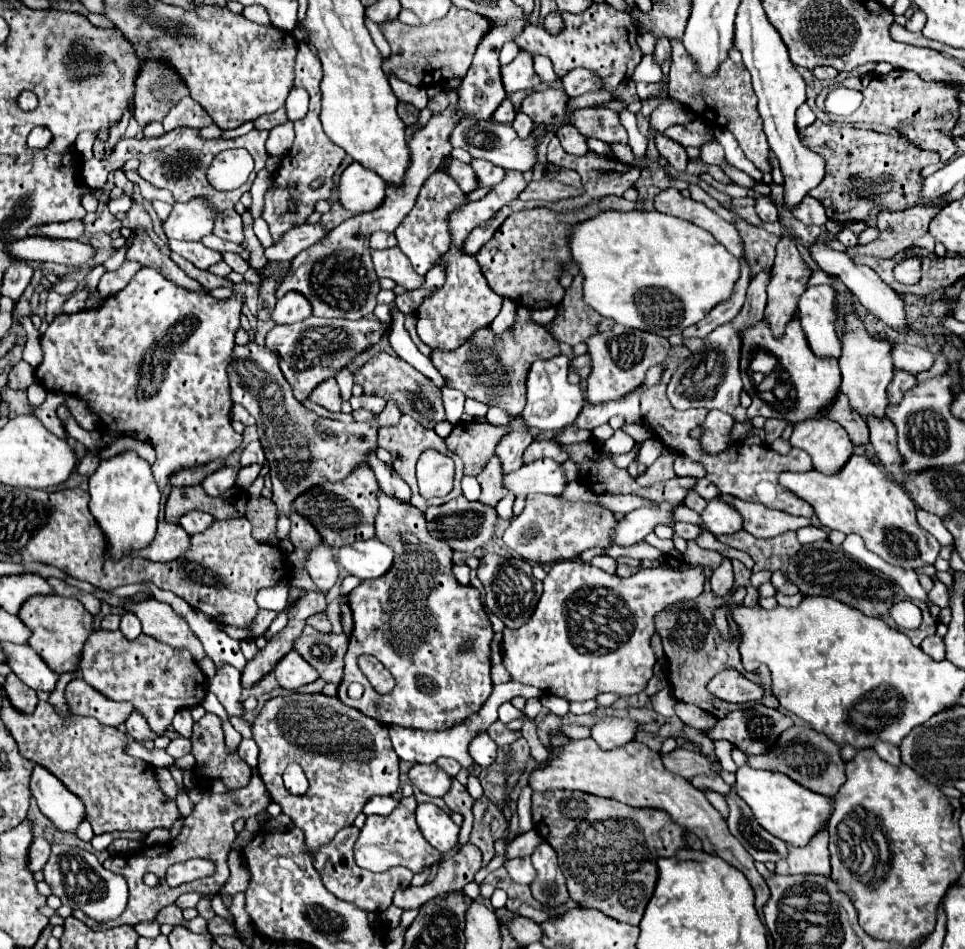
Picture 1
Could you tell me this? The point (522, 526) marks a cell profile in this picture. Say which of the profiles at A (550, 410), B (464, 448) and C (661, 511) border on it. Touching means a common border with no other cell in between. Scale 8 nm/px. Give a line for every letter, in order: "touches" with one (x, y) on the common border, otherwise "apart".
A: apart
B: apart
C: touches (610, 533)

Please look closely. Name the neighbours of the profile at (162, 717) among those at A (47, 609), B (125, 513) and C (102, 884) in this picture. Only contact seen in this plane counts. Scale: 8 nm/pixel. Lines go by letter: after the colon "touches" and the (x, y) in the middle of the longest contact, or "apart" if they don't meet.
A: touches (82, 649)
B: apart
C: apart

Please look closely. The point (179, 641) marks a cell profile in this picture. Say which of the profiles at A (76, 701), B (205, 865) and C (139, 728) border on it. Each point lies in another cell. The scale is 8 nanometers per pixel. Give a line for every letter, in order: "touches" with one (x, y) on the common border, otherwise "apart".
A: apart
B: apart
C: apart

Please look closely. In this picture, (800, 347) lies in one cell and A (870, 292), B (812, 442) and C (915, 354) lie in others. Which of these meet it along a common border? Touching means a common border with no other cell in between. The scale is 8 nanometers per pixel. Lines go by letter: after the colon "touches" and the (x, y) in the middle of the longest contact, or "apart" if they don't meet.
A: apart
B: touches (805, 418)
C: apart

